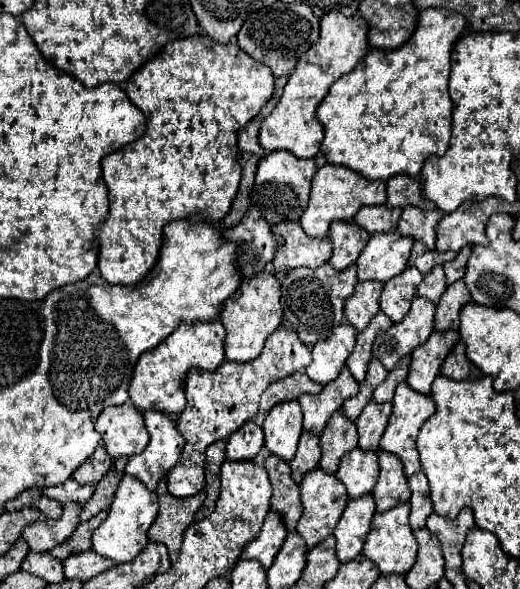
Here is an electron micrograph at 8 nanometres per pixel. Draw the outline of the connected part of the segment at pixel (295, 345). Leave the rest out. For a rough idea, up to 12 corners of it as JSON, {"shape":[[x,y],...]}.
{"shape":[[276,329],[250,363],[190,369],[174,497],[204,489],[206,449],[258,411],[272,381],[312,353]]}

